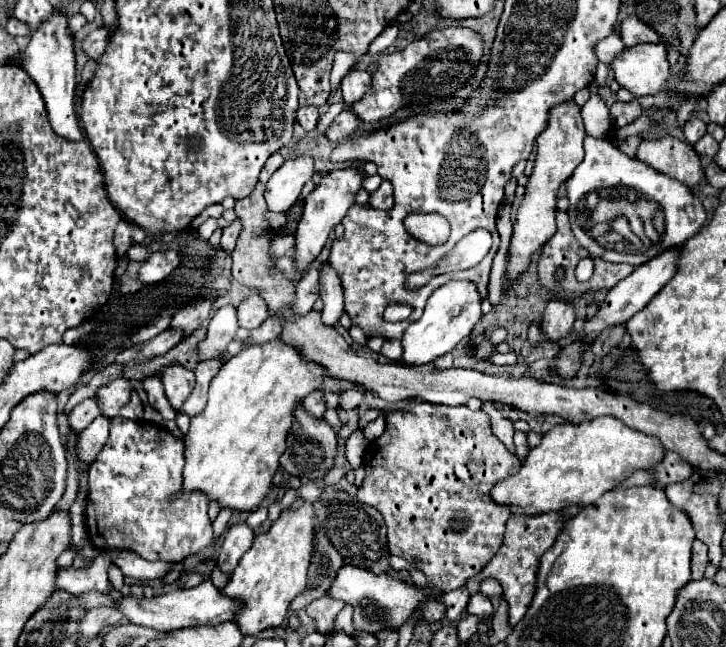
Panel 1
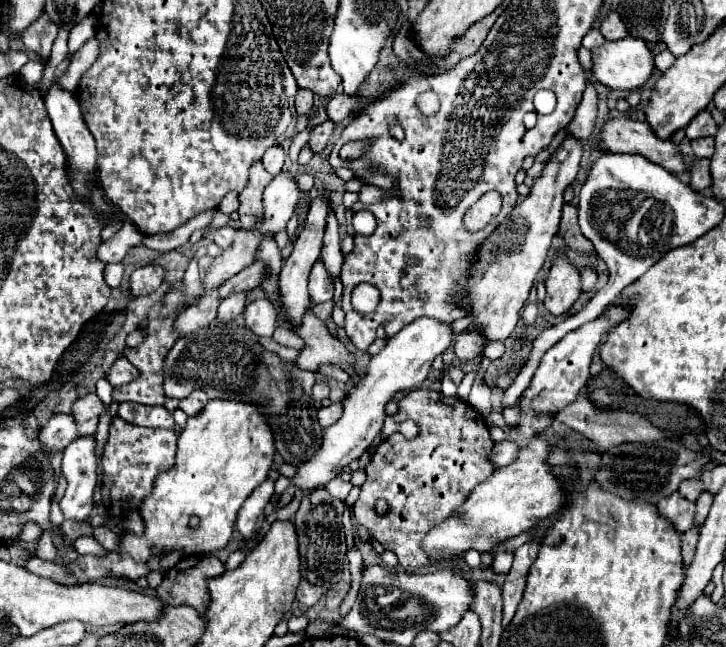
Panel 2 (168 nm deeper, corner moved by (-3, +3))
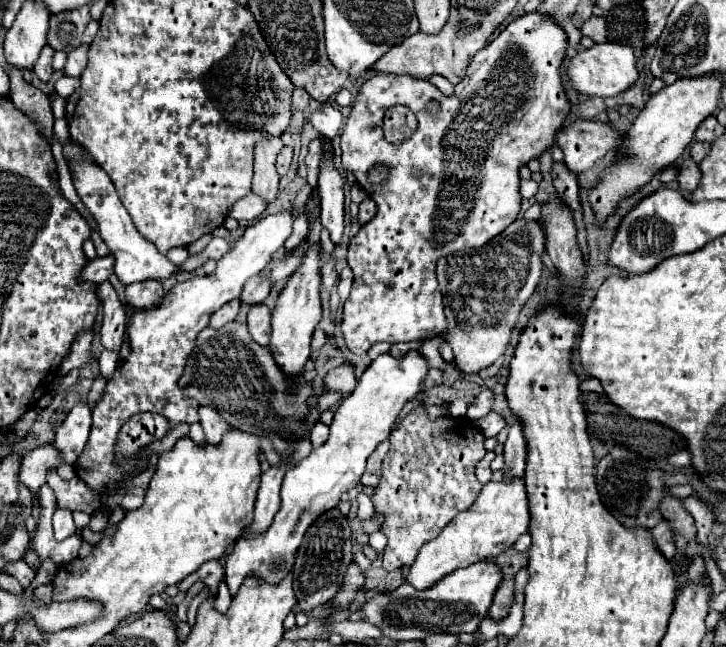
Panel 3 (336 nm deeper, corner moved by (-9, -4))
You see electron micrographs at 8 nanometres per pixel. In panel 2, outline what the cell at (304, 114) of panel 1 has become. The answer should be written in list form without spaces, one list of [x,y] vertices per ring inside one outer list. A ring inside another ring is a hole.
[[[300,88],[298,94],[296,94],[294,106],[296,106],[296,112],[298,114],[310,114],[312,112],[312,106],[314,106],[314,94],[310,90],[302,90]]]

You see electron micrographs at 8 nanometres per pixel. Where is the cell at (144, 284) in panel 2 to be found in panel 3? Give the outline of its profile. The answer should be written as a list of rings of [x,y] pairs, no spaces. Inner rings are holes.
[[[158,279],[138,281],[126,287],[126,301],[132,309],[152,309],[158,307],[162,301],[162,283]]]

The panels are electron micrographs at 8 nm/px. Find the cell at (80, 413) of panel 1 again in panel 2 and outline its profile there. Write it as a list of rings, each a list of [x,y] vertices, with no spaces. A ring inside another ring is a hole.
[[[54,414],[38,434],[42,450],[46,454],[62,452],[78,436],[78,426],[70,414]]]

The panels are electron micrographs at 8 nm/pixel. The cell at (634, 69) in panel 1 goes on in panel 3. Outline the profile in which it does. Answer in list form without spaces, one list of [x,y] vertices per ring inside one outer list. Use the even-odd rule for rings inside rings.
[[[622,43],[594,45],[590,49],[576,53],[568,65],[568,75],[580,93],[596,95],[596,97],[604,97],[604,99],[616,97],[616,95],[628,91],[640,79],[640,73],[636,67],[636,57],[634,57],[634,47],[622,45]]]

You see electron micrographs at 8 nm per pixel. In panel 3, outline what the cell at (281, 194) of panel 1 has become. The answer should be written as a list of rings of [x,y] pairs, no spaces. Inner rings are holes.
[[[278,211],[262,217],[254,225],[246,227],[242,237],[234,241],[234,247],[218,261],[212,275],[192,277],[184,283],[176,283],[162,299],[162,305],[150,311],[136,311],[128,321],[128,343],[132,355],[124,359],[122,371],[116,371],[108,381],[102,401],[92,411],[92,431],[86,443],[86,449],[76,461],[76,473],[98,493],[114,491],[118,481],[130,473],[138,461],[132,457],[126,465],[114,465],[114,443],[120,427],[136,413],[152,411],[168,417],[170,427],[176,423],[196,423],[198,421],[198,401],[184,397],[178,387],[178,379],[184,371],[186,359],[194,349],[198,333],[208,325],[208,319],[228,301],[236,299],[242,291],[242,285],[264,271],[272,255],[284,247],[286,239],[292,233],[292,213]]]

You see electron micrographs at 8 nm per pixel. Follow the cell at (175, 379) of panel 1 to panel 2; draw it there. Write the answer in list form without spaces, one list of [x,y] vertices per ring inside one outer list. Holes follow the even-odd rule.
[[[194,390],[188,398],[180,402],[180,410],[184,410],[188,416],[196,416],[204,410],[206,404],[208,404],[208,396],[202,390]]]

